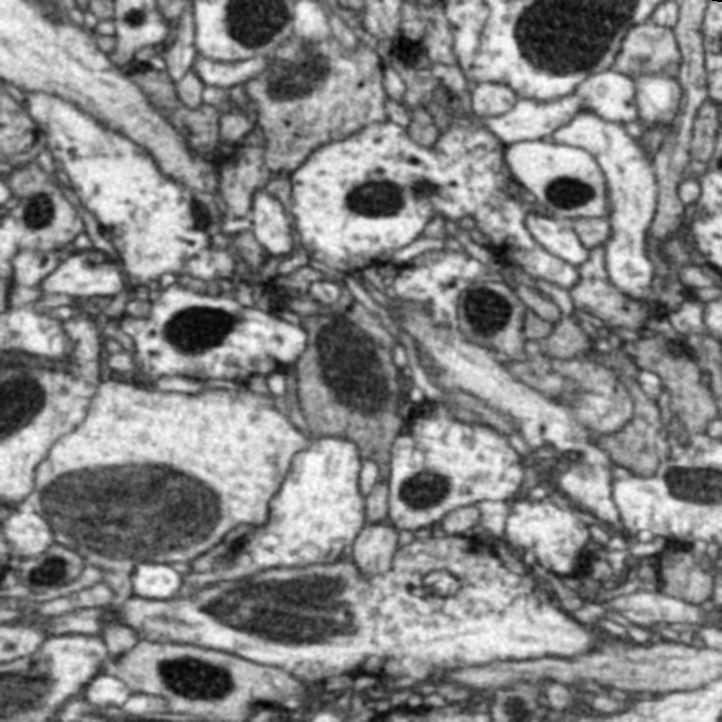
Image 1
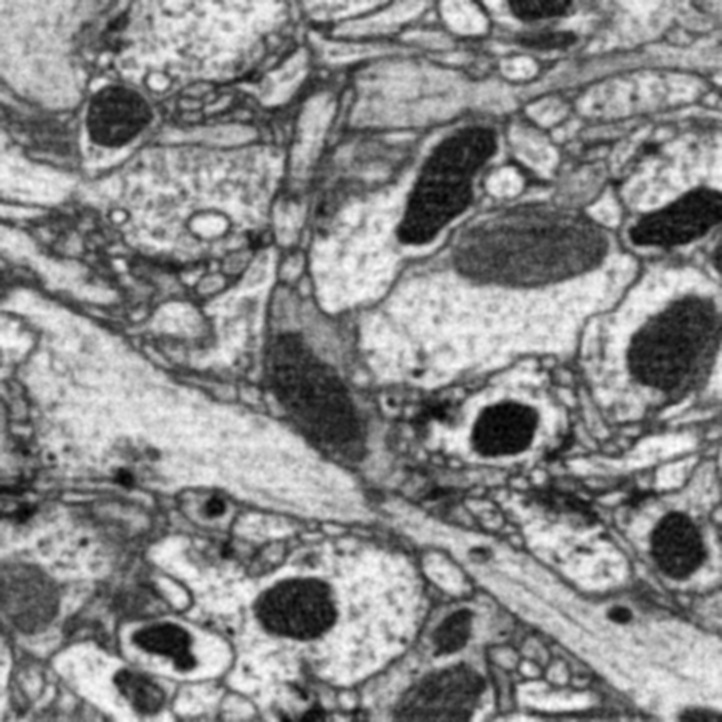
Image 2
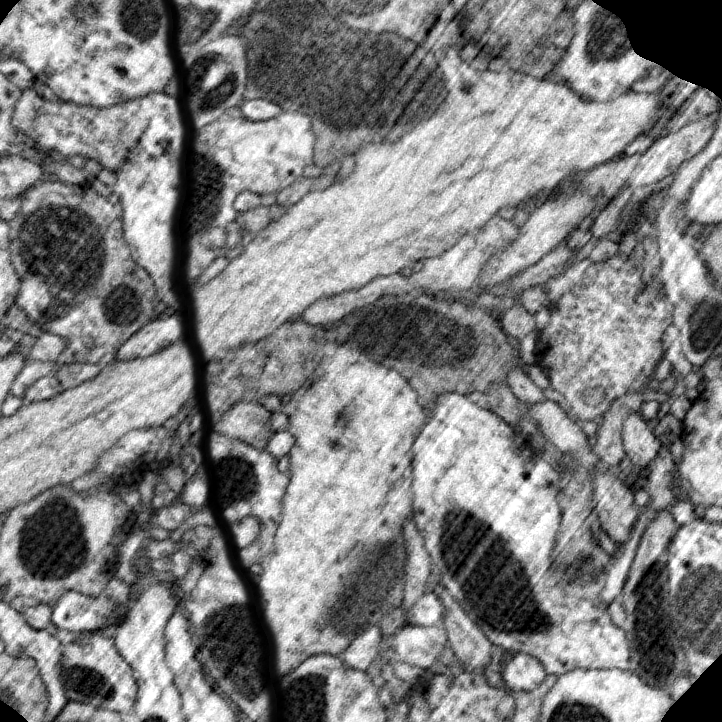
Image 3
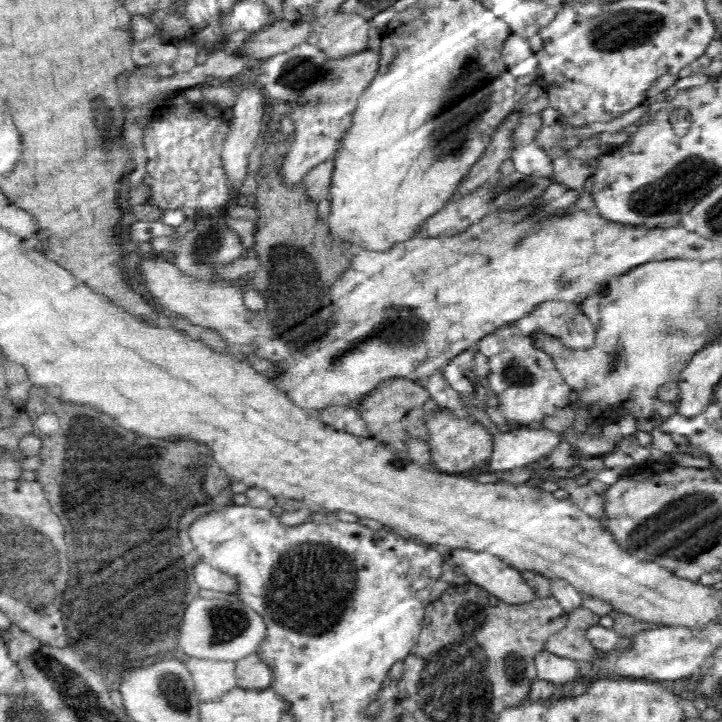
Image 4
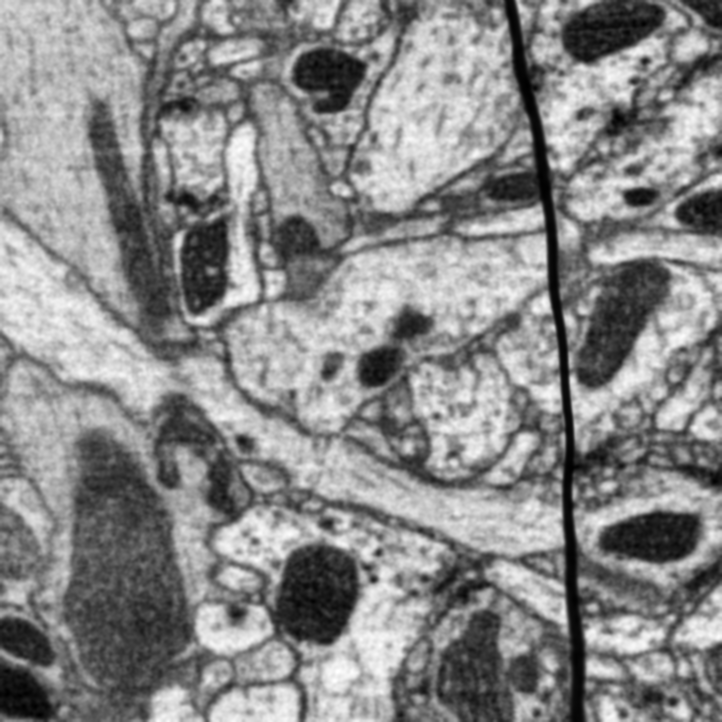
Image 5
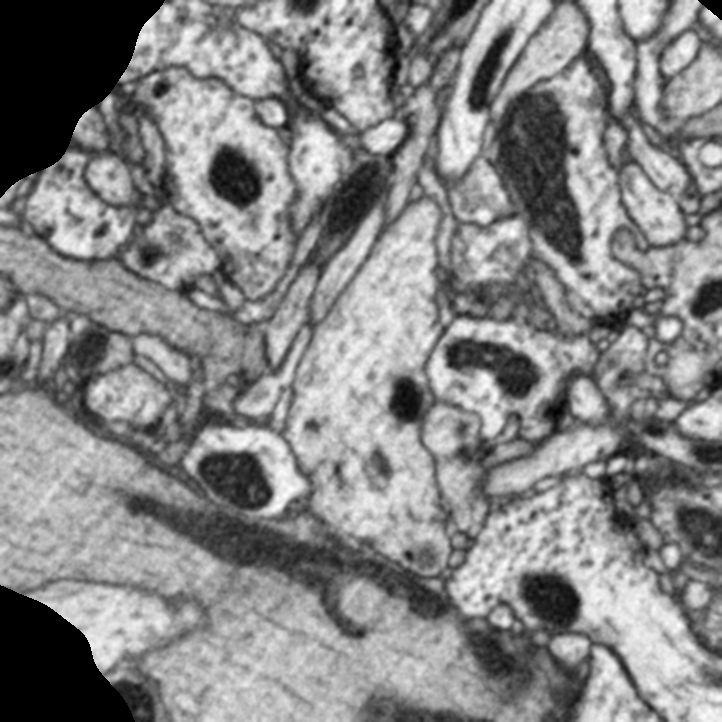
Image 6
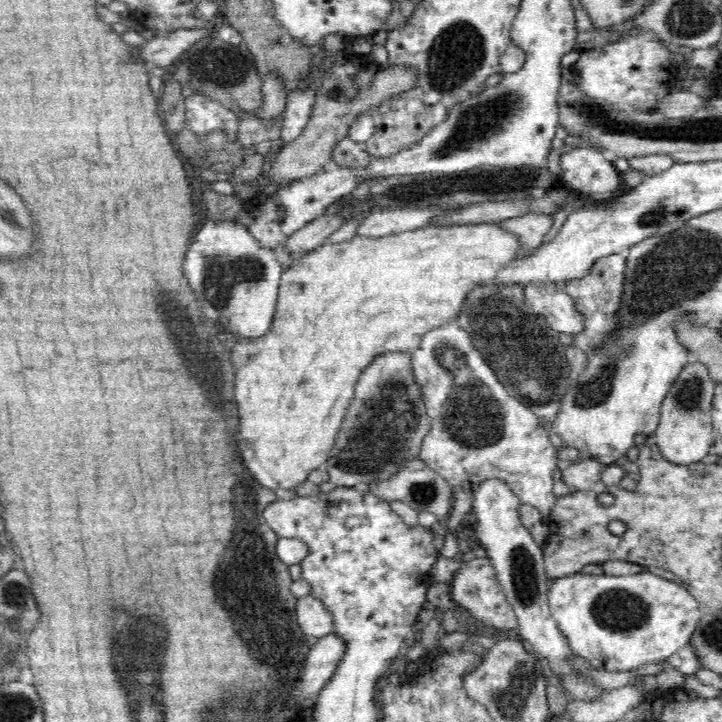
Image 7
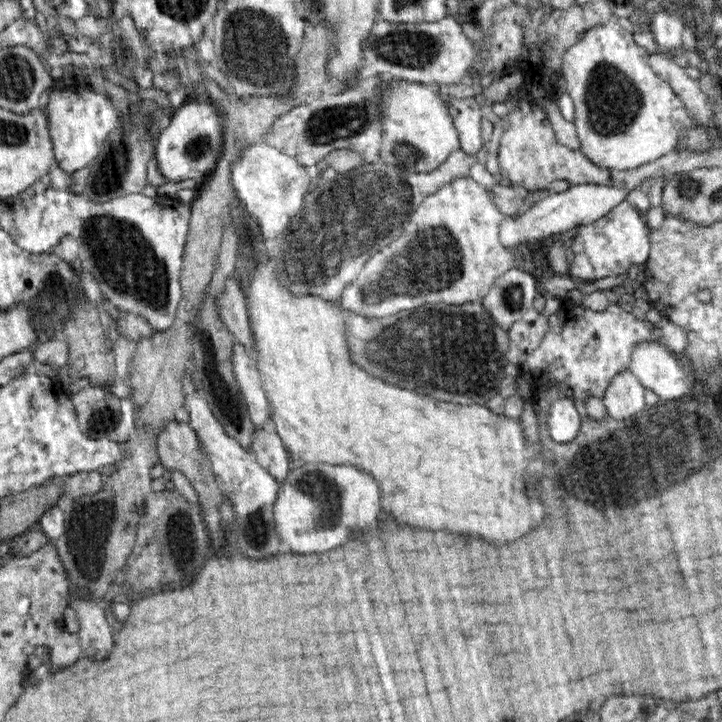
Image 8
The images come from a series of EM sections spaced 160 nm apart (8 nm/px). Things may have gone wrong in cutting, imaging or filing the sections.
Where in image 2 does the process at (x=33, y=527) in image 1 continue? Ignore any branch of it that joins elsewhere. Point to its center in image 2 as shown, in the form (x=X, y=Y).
(x=606, y=211)

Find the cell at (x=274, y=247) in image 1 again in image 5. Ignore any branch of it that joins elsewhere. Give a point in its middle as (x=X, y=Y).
(x=625, y=634)

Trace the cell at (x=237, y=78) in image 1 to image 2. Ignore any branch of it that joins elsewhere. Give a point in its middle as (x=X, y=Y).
(x=531, y=695)

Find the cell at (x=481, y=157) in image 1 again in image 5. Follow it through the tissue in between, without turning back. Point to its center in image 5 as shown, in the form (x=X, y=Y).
(x=352, y=595)

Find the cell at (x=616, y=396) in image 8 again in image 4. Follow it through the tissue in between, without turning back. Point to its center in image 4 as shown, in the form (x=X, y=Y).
(x=251, y=673)

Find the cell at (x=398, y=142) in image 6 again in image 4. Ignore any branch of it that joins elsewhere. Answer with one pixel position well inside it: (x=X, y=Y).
(x=531, y=160)

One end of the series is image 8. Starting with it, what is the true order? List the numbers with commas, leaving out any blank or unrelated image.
8, 7, 6, 5, 4, 3, 2, 1

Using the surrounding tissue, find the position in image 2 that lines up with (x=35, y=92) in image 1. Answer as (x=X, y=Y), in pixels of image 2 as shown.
(x=692, y=645)

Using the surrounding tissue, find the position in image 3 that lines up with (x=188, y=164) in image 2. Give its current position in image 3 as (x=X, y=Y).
(x=629, y=346)

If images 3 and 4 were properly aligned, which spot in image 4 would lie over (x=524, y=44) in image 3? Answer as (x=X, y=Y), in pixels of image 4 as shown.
(x=1, y=399)

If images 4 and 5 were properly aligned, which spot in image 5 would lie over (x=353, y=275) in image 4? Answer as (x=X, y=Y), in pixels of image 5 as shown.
(x=359, y=274)

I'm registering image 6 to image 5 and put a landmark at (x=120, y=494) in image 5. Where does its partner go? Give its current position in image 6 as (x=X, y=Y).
(x=343, y=680)

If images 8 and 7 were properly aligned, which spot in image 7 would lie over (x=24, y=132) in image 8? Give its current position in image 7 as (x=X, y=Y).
(x=626, y=23)

